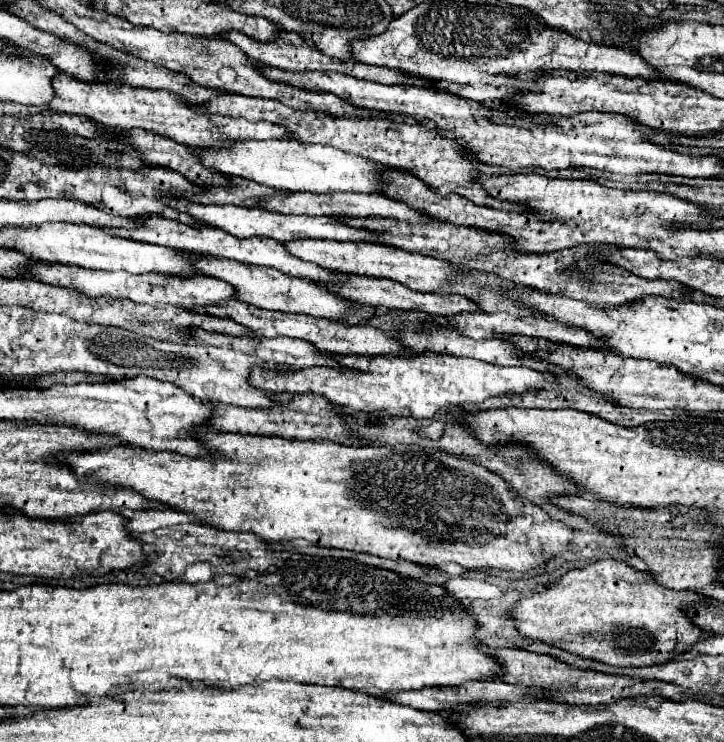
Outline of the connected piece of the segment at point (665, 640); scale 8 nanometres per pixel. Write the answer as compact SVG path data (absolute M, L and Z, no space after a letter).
M607 559L569 569L555 583L547 585L545 591L519 599L519 603L513 605L511 617L515 619L515 629L523 633L523 637L529 637L533 641L541 641L569 651L577 657L593 659L615 667L647 667L655 663L667 663L679 657L689 645L695 645L699 641L699 635L703 631L695 627L681 611L687 603L707 603L707 599L693 591L673 591L661 587L651 579L649 573L631 569L623 561Z

